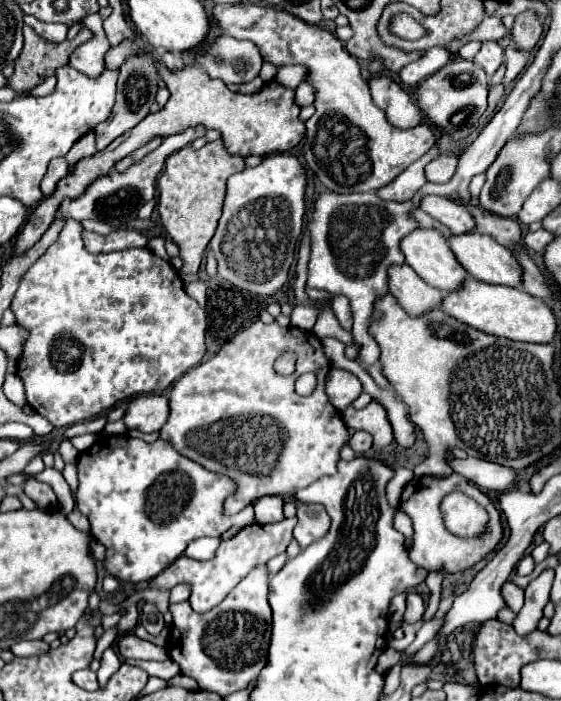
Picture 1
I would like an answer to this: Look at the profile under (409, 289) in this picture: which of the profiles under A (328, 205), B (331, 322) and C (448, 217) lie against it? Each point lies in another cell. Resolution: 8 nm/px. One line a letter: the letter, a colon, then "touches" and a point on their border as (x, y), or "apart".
A: touches (387, 274)
B: apart
C: apart

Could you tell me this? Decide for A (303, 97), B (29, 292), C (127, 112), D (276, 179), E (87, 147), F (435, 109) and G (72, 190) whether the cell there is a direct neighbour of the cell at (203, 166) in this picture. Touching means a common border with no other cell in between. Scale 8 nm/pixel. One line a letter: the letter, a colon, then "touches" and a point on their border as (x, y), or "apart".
A: apart
B: touches (181, 276)
C: apart
D: touches (222, 206)
E: apart
F: apart
G: touches (229, 151)

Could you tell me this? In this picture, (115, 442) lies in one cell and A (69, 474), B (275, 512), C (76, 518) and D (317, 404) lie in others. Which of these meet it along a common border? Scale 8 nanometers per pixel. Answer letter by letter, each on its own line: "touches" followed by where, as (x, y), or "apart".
A: touches (78, 477)
B: touches (253, 513)
C: touches (85, 516)
D: touches (182, 454)

